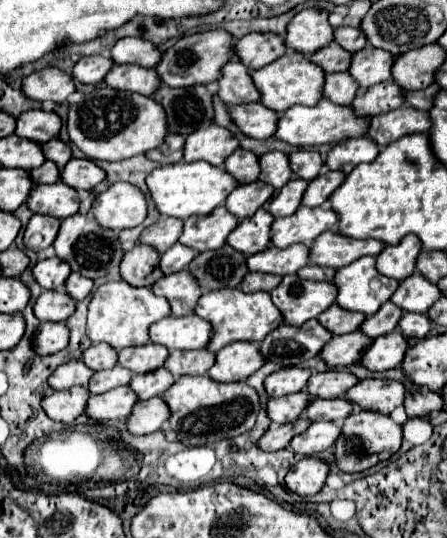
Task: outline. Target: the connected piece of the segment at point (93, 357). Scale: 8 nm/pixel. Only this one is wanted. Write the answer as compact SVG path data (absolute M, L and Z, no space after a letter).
M92 344L84 352L82 362L96 372L106 370L106 368L114 368L118 364L118 352L110 344Z

